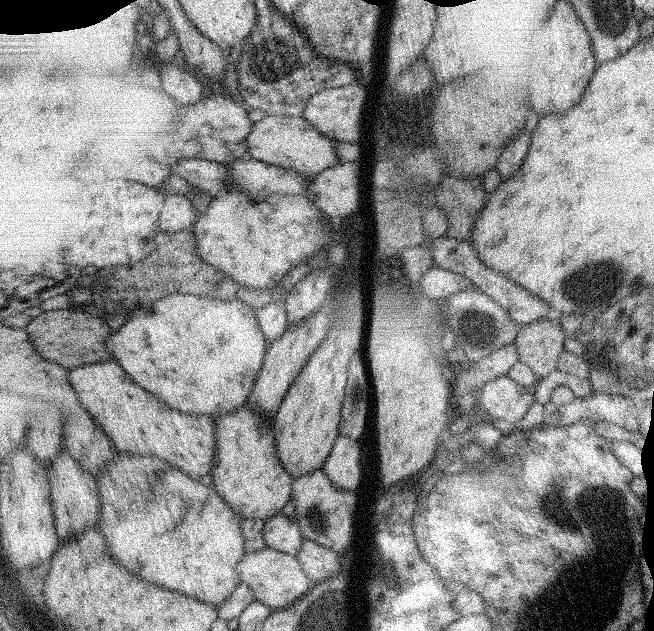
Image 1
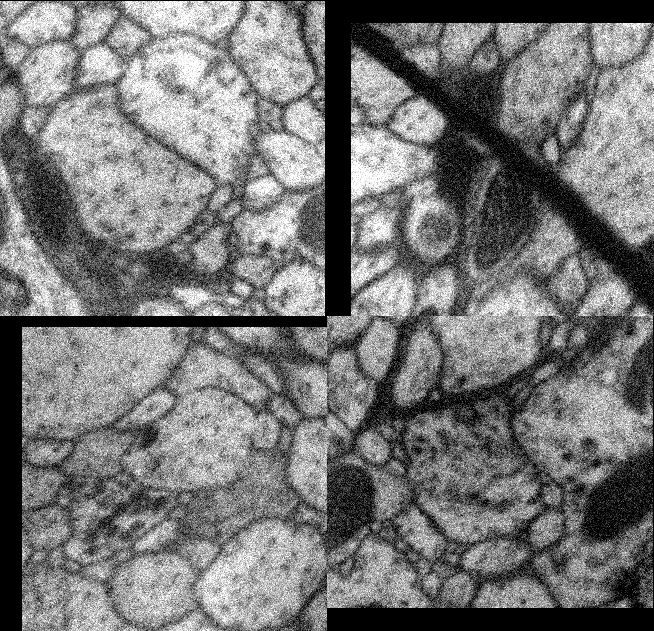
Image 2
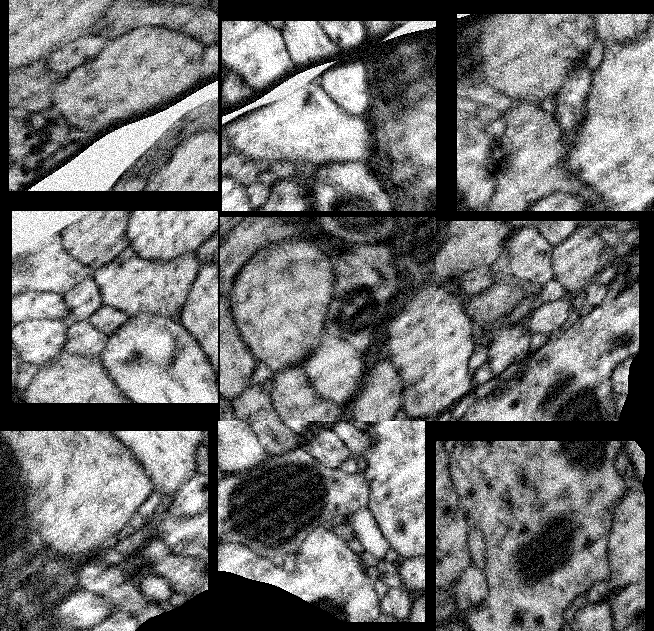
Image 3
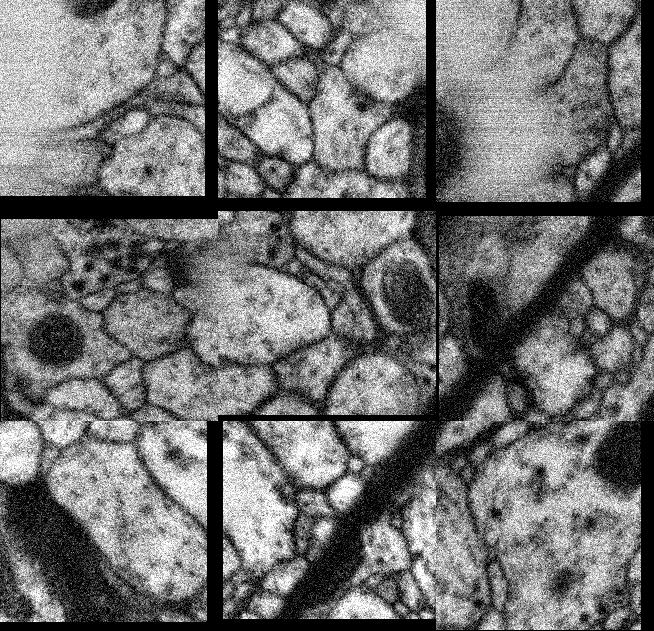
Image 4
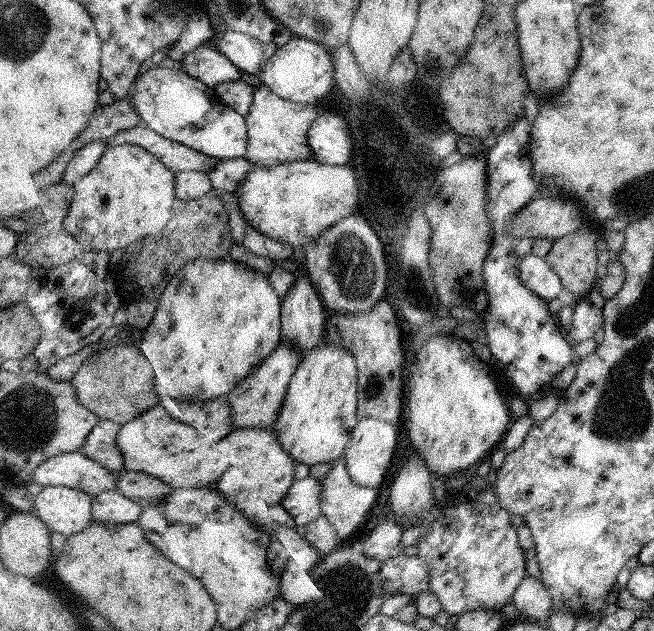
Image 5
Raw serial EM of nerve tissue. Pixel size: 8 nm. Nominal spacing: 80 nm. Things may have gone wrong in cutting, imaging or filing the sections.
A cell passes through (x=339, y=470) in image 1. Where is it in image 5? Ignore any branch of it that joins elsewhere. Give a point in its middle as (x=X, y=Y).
(x=372, y=450)

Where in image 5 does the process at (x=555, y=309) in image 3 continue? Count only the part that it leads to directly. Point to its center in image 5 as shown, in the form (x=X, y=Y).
(x=588, y=318)

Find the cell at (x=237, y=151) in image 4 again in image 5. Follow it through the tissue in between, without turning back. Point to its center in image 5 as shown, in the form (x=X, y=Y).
(x=182, y=158)

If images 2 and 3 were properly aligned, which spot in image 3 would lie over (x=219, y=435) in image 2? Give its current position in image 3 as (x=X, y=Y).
(x=149, y=74)

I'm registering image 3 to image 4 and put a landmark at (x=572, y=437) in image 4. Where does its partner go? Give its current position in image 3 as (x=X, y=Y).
(x=526, y=397)

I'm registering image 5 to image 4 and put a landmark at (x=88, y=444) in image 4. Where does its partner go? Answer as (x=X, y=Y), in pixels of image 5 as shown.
(x=91, y=529)

